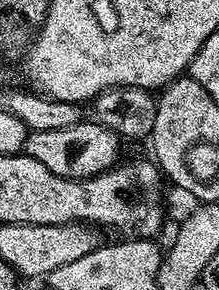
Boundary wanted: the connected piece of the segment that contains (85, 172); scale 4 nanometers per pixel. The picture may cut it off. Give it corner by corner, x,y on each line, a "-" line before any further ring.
84,118
78,124
62,126
62,130
29,131
23,155
34,158
34,162
42,162
50,174
58,174
67,180
88,180
116,167
121,159
120,144
122,137
114,130
105,124
97,124
95,119

